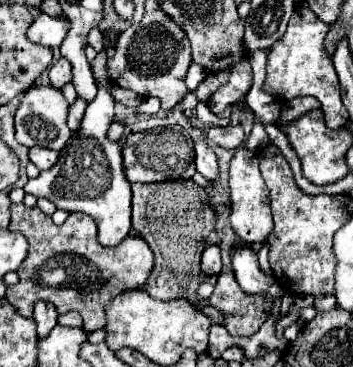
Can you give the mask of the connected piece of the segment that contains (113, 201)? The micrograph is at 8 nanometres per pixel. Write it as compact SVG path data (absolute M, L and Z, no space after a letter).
M105 30L103 32L103 50L97 54L97 58L91 62L91 68L93 68L93 76L97 78L97 96L95 100L87 106L85 110L85 118L81 122L81 128L69 138L67 146L61 150L61 156L59 156L59 162L47 170L47 172L41 172L37 178L31 178L25 184L25 192L27 194L35 194L37 198L45 196L49 200L53 200L57 204L57 208L63 208L63 210L69 210L69 212L85 212L89 214L95 224L97 224L97 238L99 238L99 244L101 246L117 246L123 238L129 236L131 232L131 184L127 182L125 178L125 172L123 172L123 158L121 158L121 144L119 142L111 142L107 140L107 128L111 126L113 122L113 106L115 106L115 100L111 96L111 80L105 72L105 60L107 60L106 50L114 47L117 42L117 34L113 30Z

